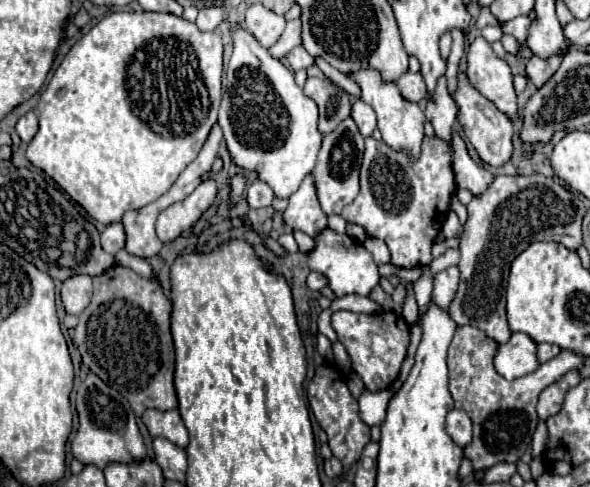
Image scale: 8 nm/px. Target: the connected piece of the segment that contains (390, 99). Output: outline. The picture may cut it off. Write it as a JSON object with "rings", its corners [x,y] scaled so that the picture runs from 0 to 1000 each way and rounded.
{"rings":[[[607,146],[593,154],[614,183],[614,207],[624,211],[641,240],[641,265],[647,273],[647,290],[671,310],[692,310],[692,322],[705,326],[712,318],[712,298],[719,285],[719,253],[722,253],[722,236],[719,228],[702,216],[692,211],[678,187],[671,183],[671,170],[651,170],[641,146]]]}

